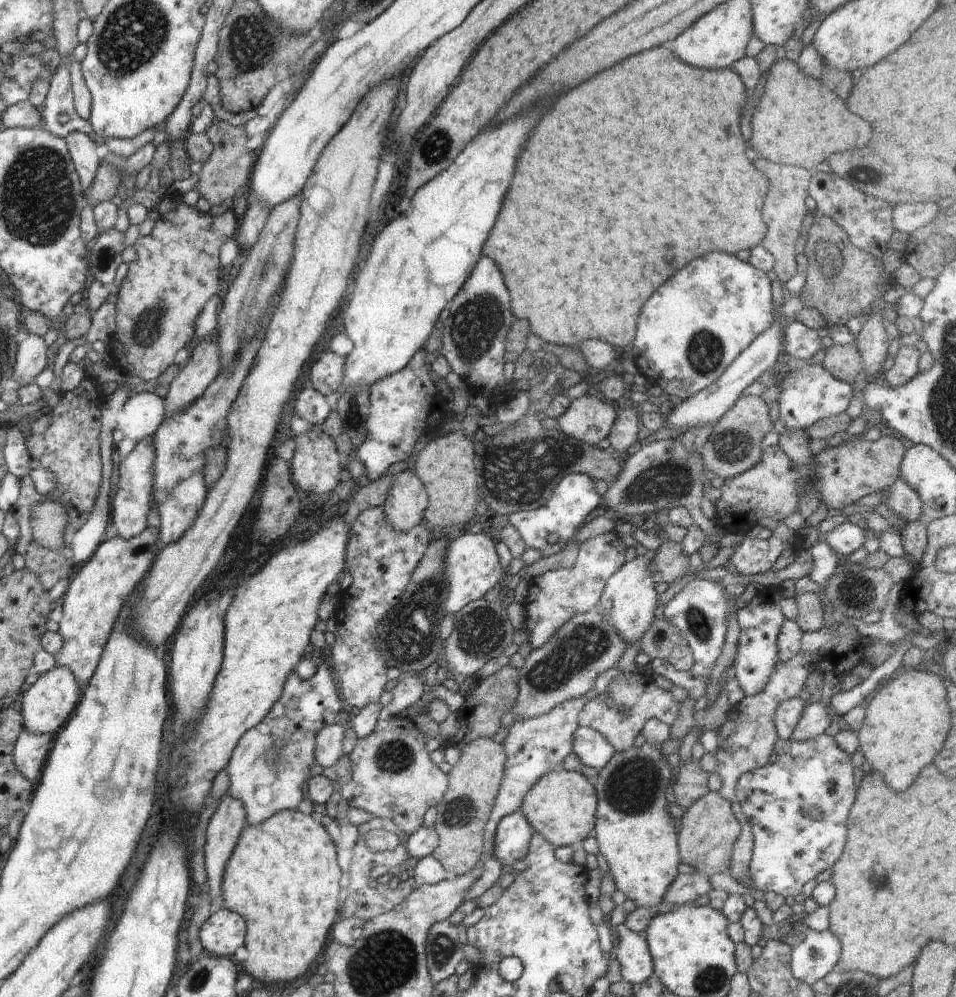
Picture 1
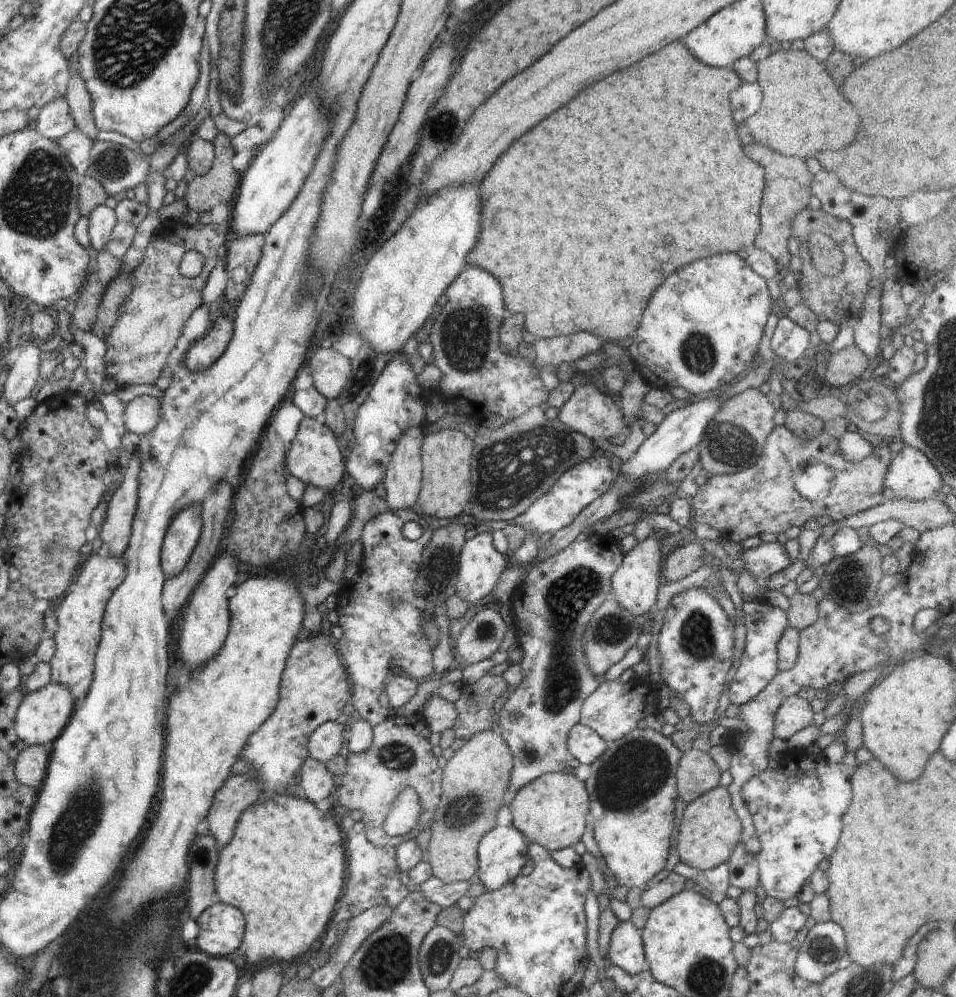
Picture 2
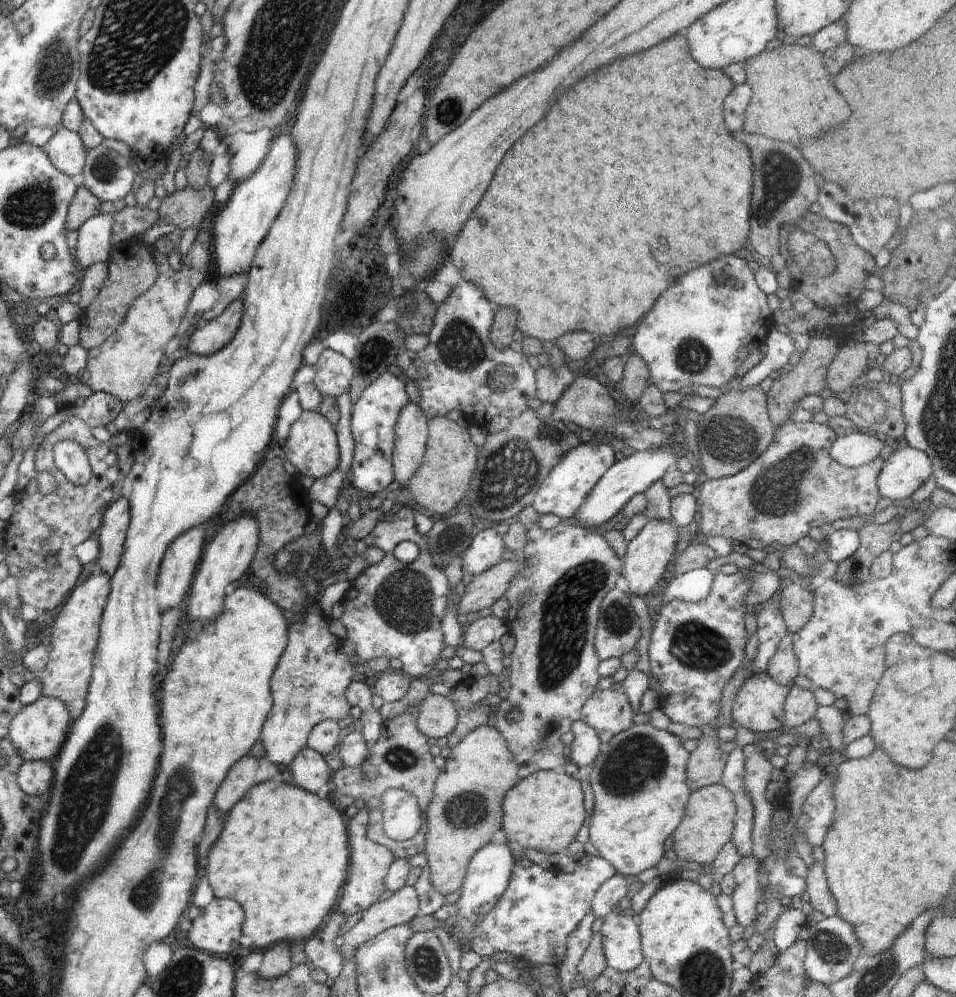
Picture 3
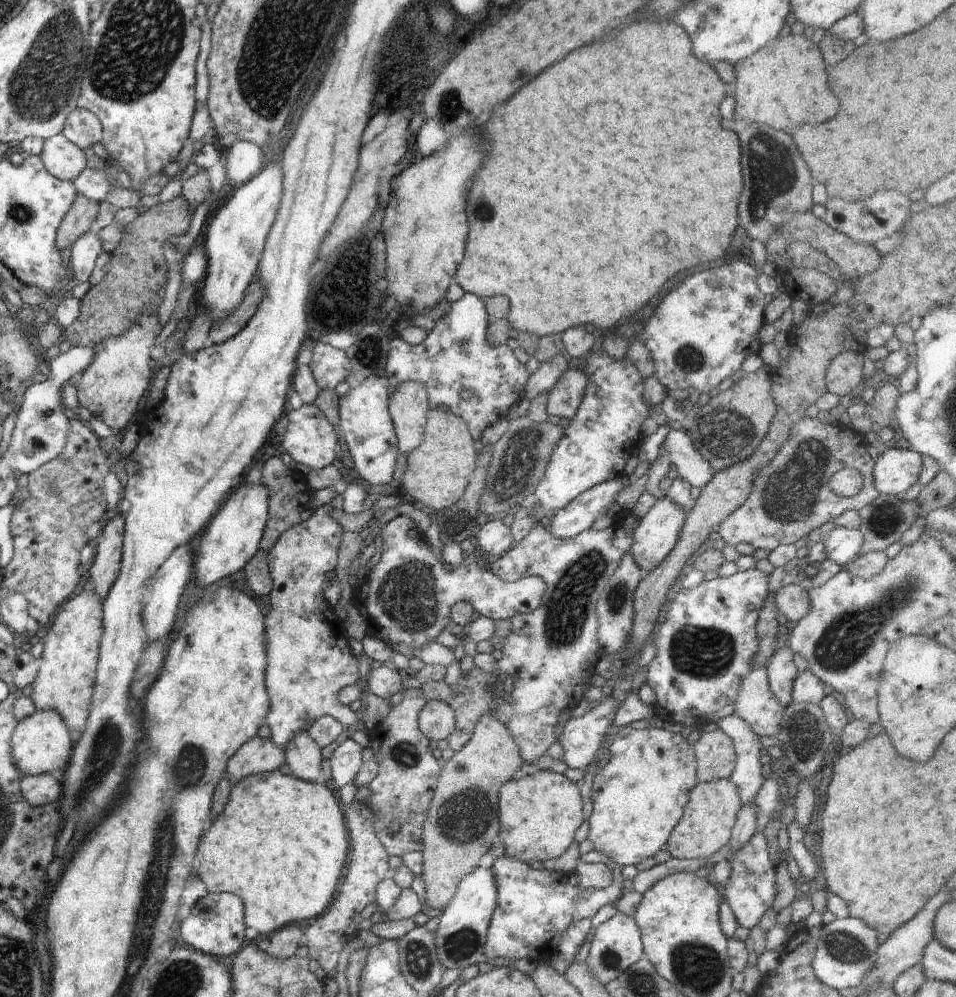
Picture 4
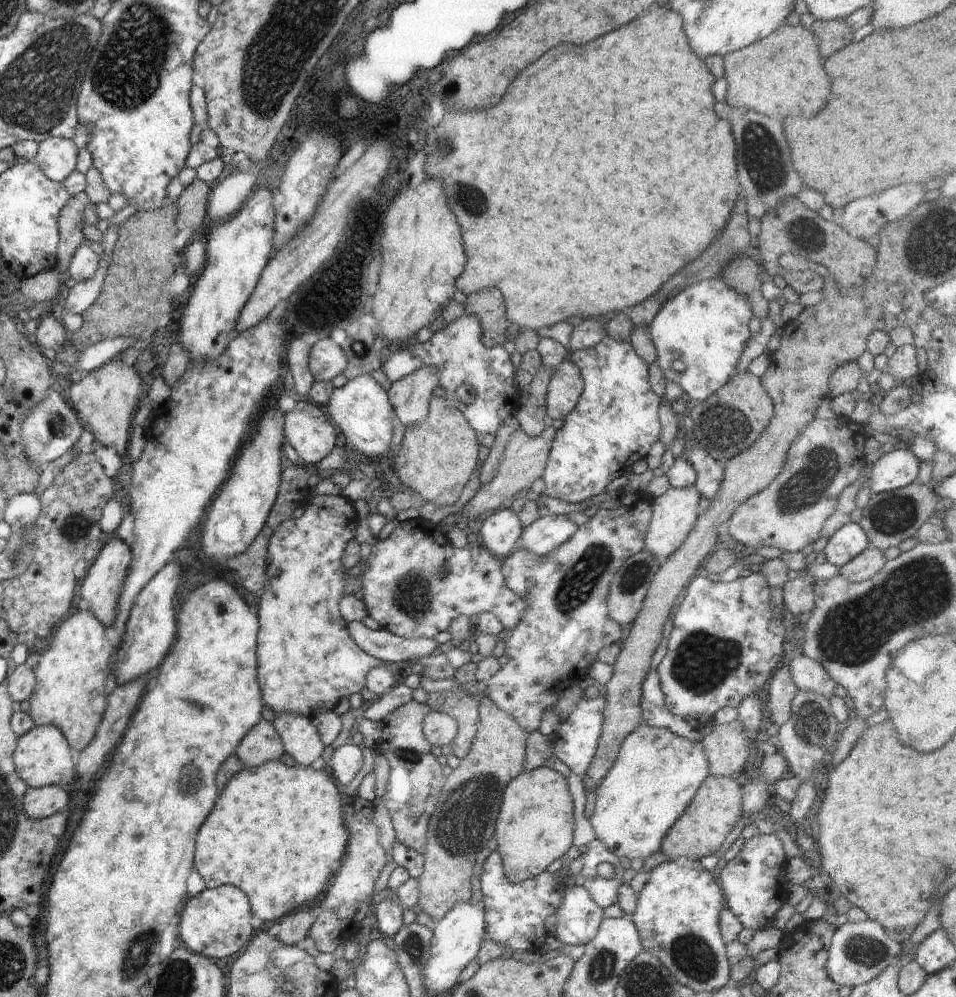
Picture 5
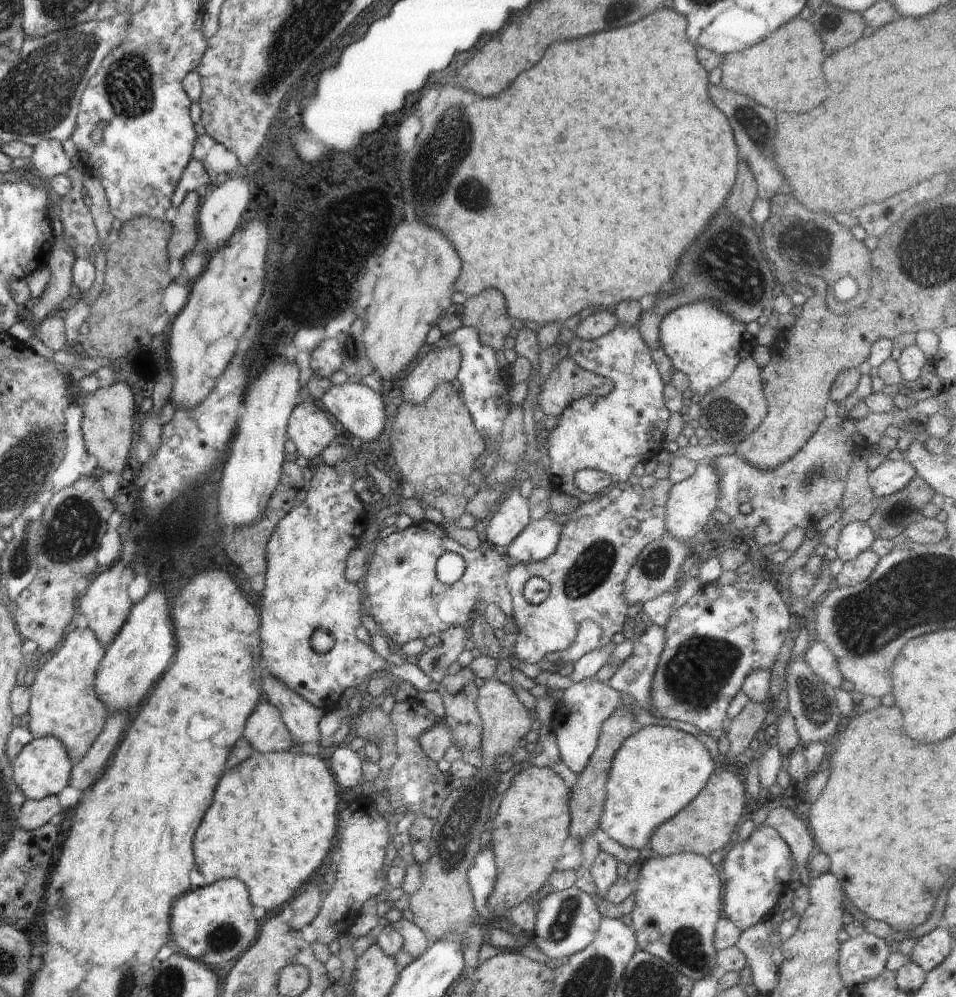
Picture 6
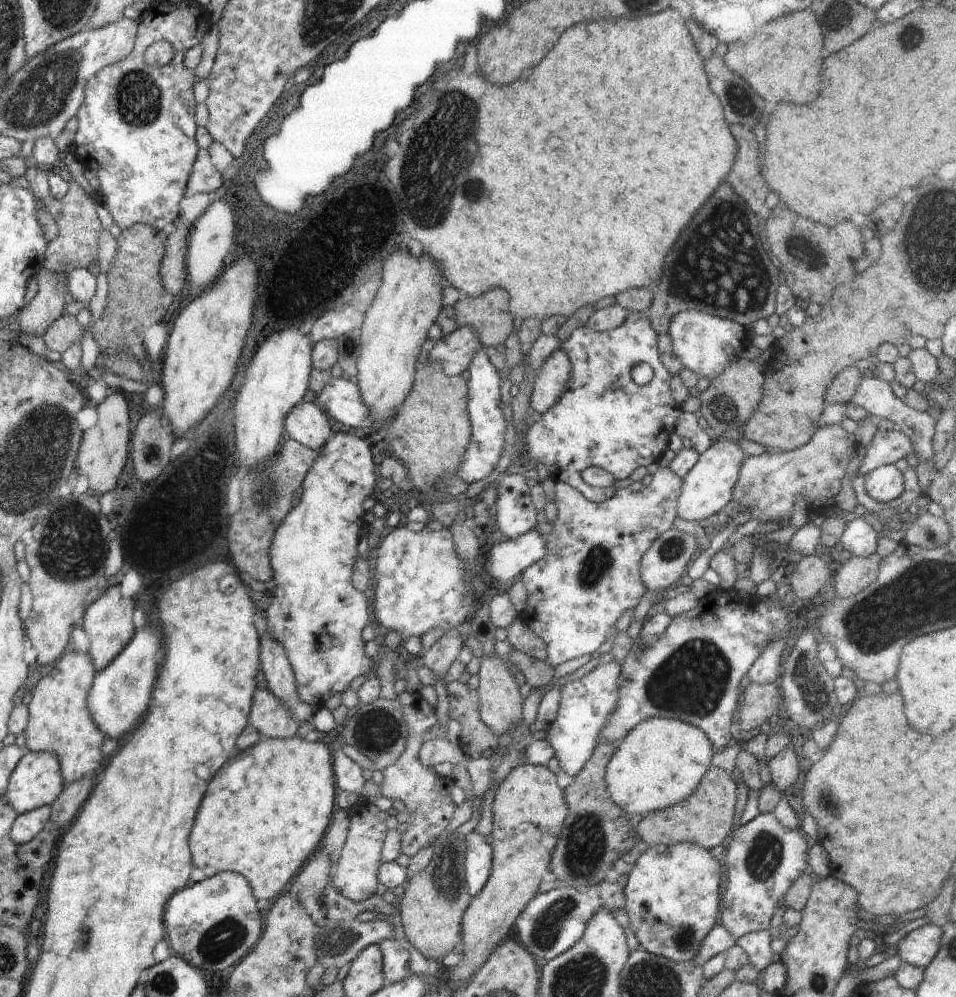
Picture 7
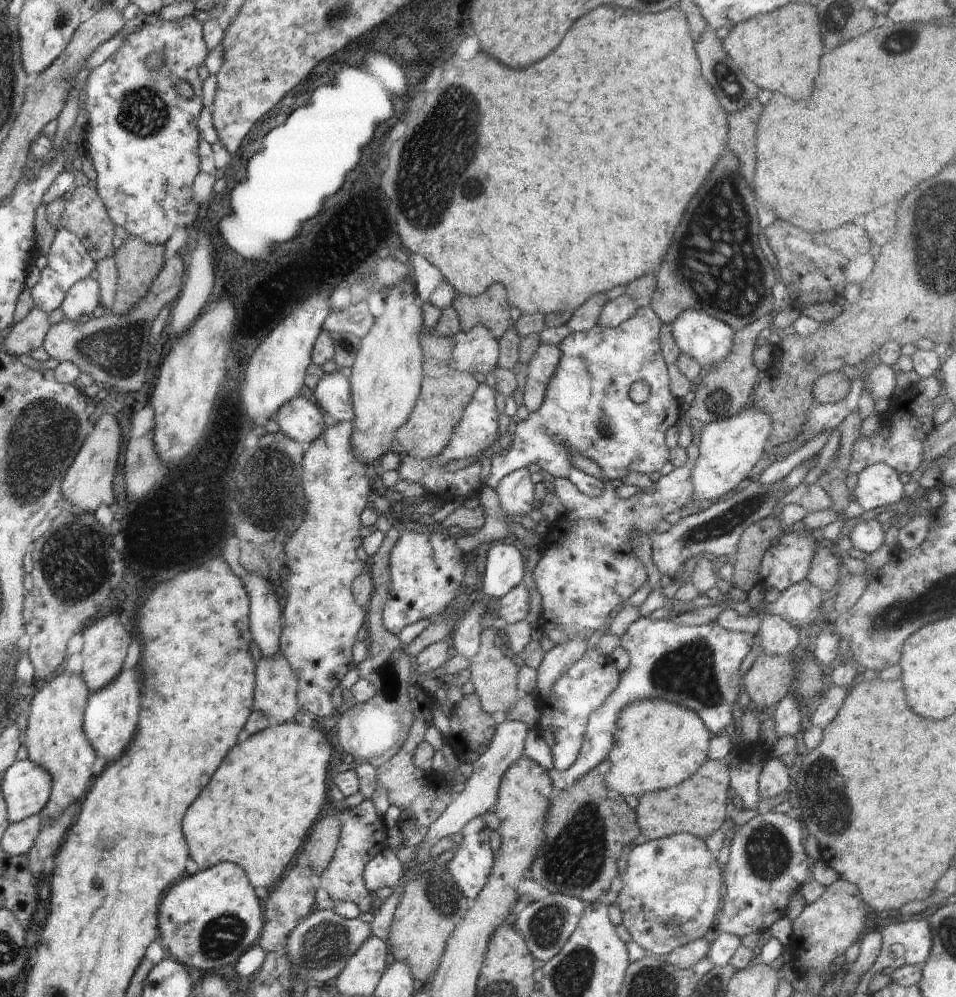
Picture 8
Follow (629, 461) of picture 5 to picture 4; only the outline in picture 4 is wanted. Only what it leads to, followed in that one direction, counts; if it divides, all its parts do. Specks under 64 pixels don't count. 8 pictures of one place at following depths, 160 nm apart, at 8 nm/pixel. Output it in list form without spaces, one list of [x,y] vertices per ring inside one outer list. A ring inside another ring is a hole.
[[[603,349],[591,351],[584,358],[586,358],[584,374],[587,376],[587,383],[584,387],[582,402],[552,451],[542,480],[534,491],[538,502],[545,510],[555,510],[555,512],[562,510],[571,500],[588,489],[622,475],[629,454],[639,451],[642,439],[645,437],[642,433],[642,424],[649,417],[648,410],[651,405],[644,396],[644,379],[633,362],[629,361],[627,356],[614,360]]]

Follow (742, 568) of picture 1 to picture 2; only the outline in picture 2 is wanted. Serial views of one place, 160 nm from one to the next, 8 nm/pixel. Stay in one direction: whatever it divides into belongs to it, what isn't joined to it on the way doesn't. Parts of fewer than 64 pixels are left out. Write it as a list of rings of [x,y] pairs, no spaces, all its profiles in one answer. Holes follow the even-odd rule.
[[[778,542],[744,550],[740,559],[746,562],[744,570],[748,570],[758,580],[769,578],[790,564],[786,549]]]

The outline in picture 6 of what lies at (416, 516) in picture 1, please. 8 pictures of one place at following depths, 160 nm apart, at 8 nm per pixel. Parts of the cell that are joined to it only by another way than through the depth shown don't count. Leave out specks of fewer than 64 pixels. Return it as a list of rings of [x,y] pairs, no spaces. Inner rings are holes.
[[[448,346],[436,352],[430,350],[402,381],[402,402],[414,406],[427,402],[438,382],[449,383],[458,376],[461,359],[460,350],[456,350],[456,346]]]

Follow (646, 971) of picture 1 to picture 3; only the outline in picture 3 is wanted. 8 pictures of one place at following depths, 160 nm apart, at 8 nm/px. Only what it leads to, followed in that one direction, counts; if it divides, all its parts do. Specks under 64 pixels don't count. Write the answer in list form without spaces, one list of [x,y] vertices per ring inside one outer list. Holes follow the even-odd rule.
[[[613,913],[603,918],[602,946],[608,967],[631,971],[645,960],[637,921],[635,916]]]

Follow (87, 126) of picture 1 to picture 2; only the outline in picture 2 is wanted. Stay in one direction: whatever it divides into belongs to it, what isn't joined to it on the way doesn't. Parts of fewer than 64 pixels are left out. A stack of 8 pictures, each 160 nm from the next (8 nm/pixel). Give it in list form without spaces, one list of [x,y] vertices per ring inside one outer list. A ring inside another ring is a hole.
[[[58,97],[40,109],[33,128],[44,138],[51,141],[59,140],[61,136],[76,129],[68,103],[64,97]]]

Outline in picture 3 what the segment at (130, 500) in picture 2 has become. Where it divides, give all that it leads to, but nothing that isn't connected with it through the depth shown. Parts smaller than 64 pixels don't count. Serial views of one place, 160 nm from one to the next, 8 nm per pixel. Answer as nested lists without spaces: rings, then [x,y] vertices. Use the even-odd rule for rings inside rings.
[[[122,496],[106,506],[102,513],[102,526],[95,536],[100,549],[96,562],[100,565],[101,572],[111,579],[120,564],[130,524],[131,510],[128,499]]]

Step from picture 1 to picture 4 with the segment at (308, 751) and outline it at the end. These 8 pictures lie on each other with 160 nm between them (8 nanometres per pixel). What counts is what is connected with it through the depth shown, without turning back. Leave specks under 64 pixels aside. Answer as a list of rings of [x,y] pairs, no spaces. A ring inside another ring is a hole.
[[[329,504],[316,507],[307,520],[300,521],[285,530],[267,554],[273,587],[268,595],[269,610],[264,619],[267,654],[265,689],[270,703],[265,724],[268,724],[272,731],[270,739],[283,748],[293,734],[308,730],[322,715],[333,716],[346,728],[354,724],[358,727],[363,725],[361,713],[355,713],[350,707],[342,705],[338,699],[338,692],[342,688],[356,685],[359,679],[358,659],[350,651],[344,621],[338,617],[324,616],[324,605],[322,608],[319,606],[320,602],[326,600],[323,595],[323,584],[333,576],[341,536],[346,532],[338,521],[330,516],[330,510]]]

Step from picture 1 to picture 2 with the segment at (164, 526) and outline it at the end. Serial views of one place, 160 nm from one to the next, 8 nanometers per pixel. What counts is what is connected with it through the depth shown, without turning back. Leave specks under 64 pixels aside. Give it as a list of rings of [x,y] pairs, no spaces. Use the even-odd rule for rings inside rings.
[[[201,504],[187,506],[168,527],[161,548],[161,567],[166,579],[177,577],[188,564],[201,535],[201,510]]]

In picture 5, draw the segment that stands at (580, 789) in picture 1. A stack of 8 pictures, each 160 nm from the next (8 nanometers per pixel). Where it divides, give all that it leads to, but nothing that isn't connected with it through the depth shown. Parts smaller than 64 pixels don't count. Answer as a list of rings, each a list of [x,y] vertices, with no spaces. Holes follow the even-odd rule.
[[[540,767],[520,773],[505,788],[494,838],[510,884],[536,878],[573,845],[574,806],[567,779],[553,768]]]

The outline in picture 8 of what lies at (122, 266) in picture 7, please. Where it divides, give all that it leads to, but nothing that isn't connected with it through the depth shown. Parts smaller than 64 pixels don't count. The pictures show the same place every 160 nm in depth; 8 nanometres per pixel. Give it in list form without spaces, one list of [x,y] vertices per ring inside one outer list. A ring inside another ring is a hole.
[[[136,237],[125,240],[114,256],[118,278],[116,296],[110,311],[117,315],[125,315],[136,301],[148,296],[150,285],[165,263],[164,249],[165,245],[149,245]]]

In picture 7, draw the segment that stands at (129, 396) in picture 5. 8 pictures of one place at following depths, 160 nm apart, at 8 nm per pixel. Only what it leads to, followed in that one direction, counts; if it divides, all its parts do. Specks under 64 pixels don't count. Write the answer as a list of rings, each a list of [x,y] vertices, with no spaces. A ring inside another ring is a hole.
[[[121,391],[111,393],[96,406],[98,420],[95,427],[83,432],[79,453],[75,460],[75,469],[78,474],[88,478],[88,493],[100,498],[103,494],[112,493],[118,477],[128,458],[128,443],[130,437],[130,414],[128,404]]]

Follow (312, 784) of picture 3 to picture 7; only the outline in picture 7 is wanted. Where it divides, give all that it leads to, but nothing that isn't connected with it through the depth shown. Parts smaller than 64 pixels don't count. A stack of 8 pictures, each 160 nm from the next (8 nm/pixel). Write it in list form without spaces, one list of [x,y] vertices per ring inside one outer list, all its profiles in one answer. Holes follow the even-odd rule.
[[[268,631],[260,634],[260,664],[267,688],[291,710],[299,724],[310,721],[318,708],[299,699],[295,674],[284,647]]]

